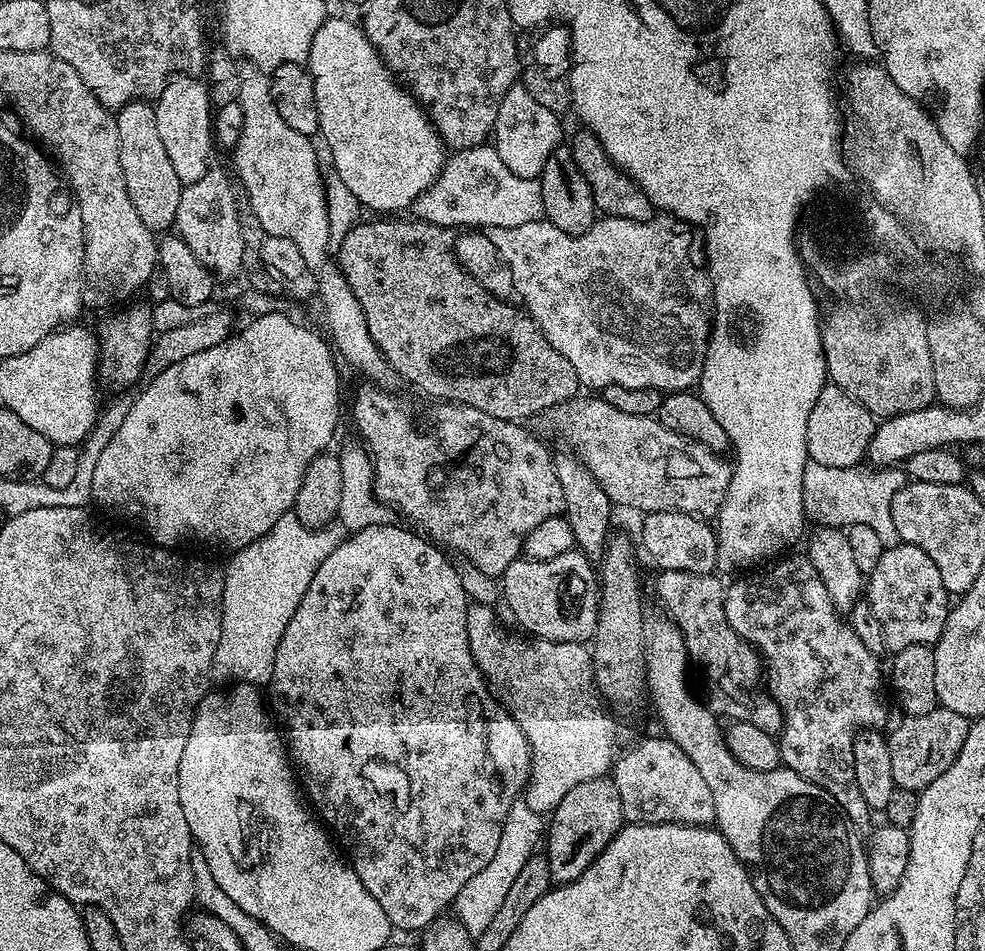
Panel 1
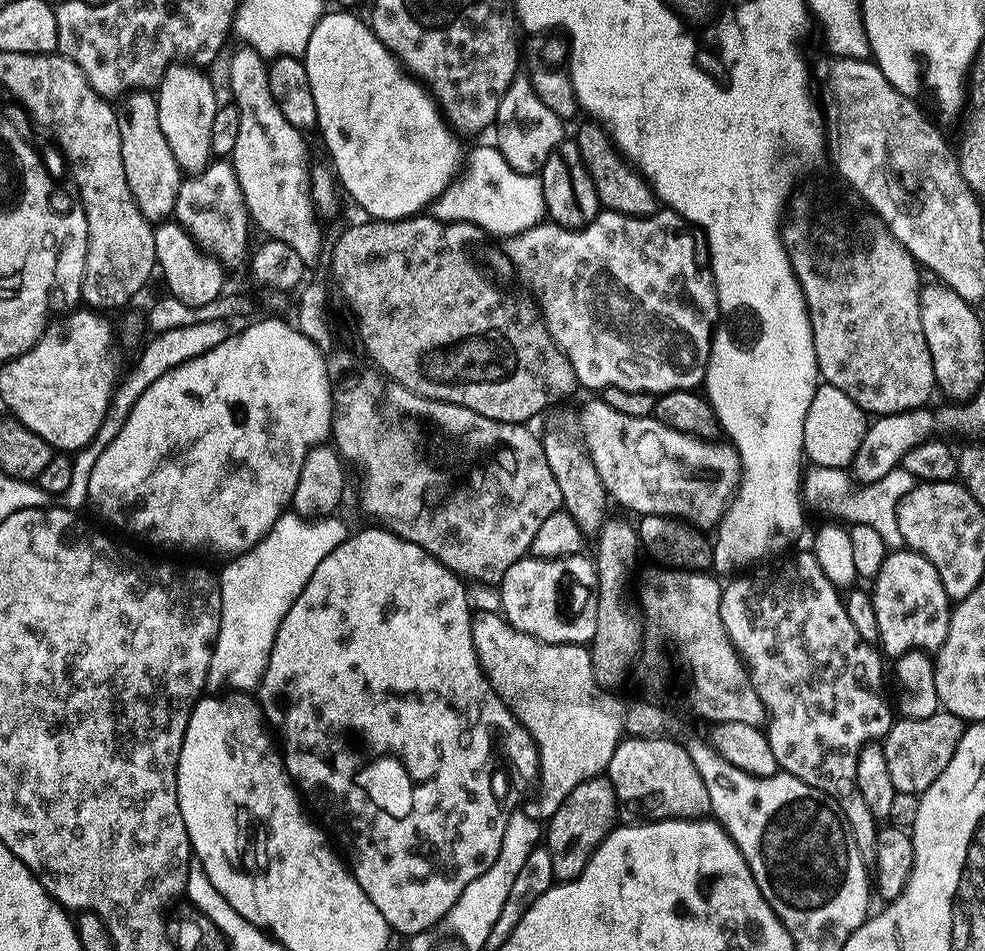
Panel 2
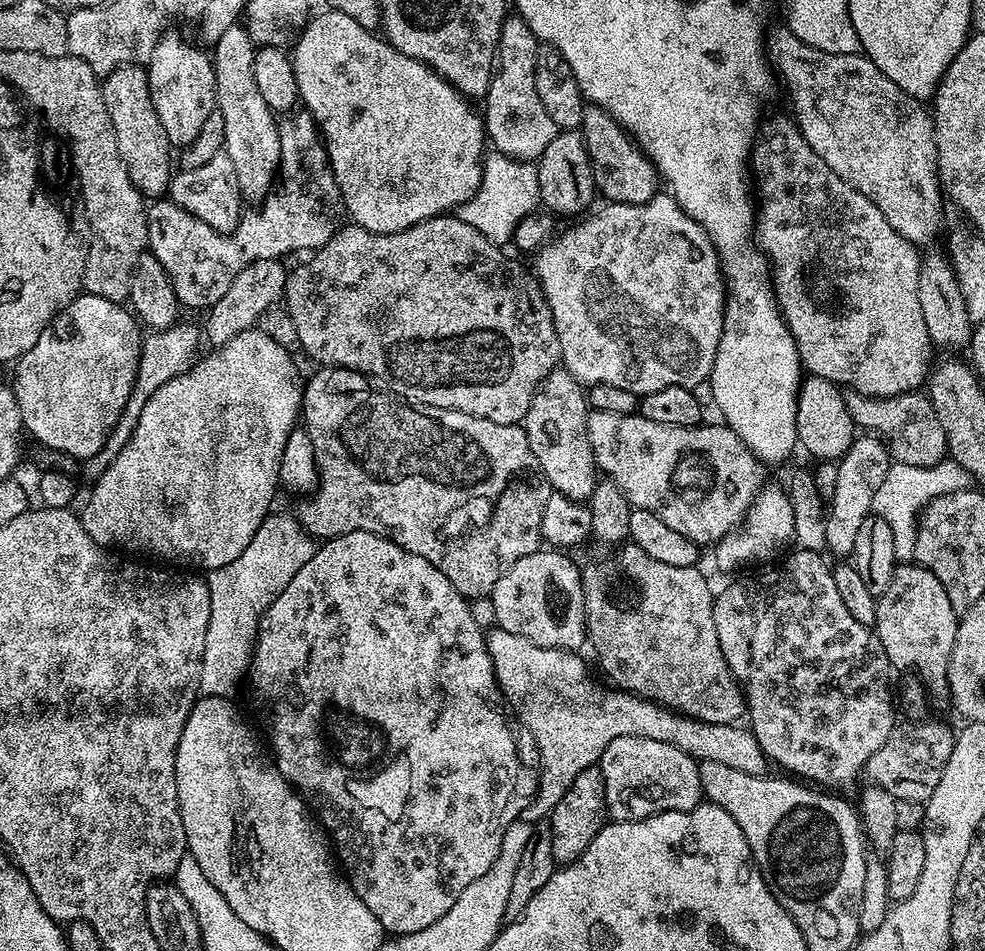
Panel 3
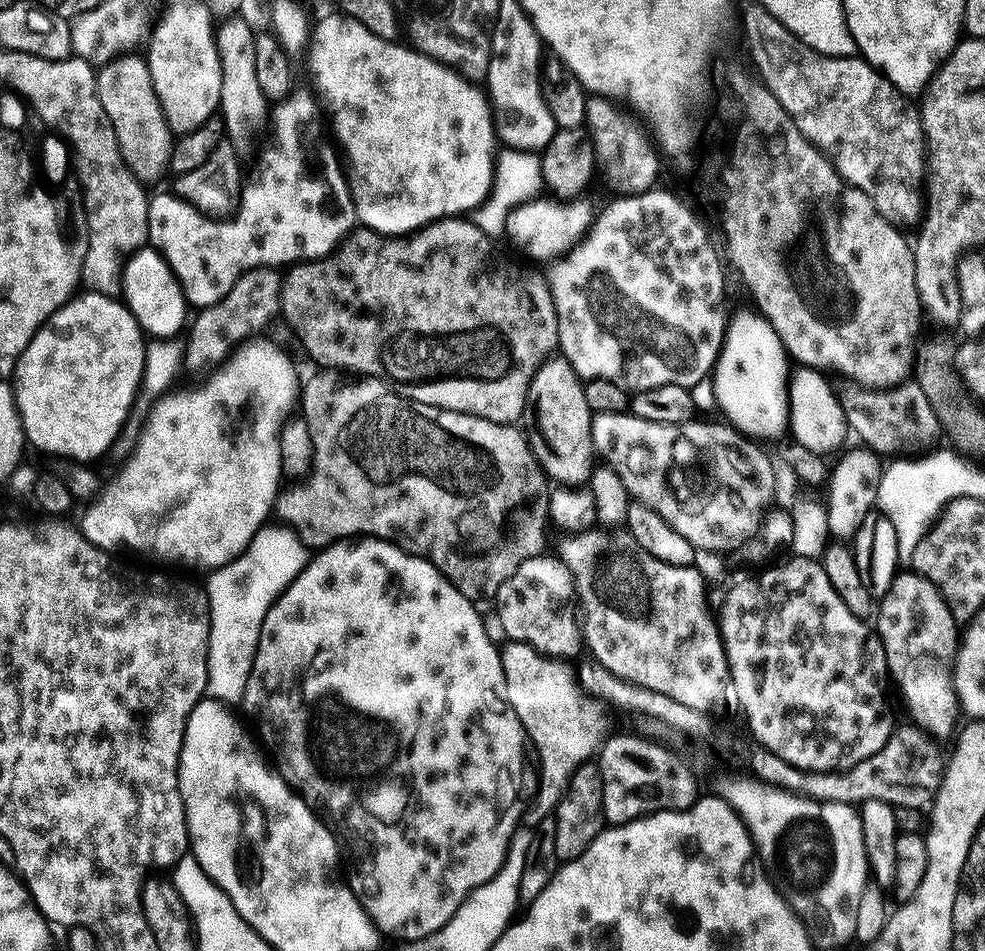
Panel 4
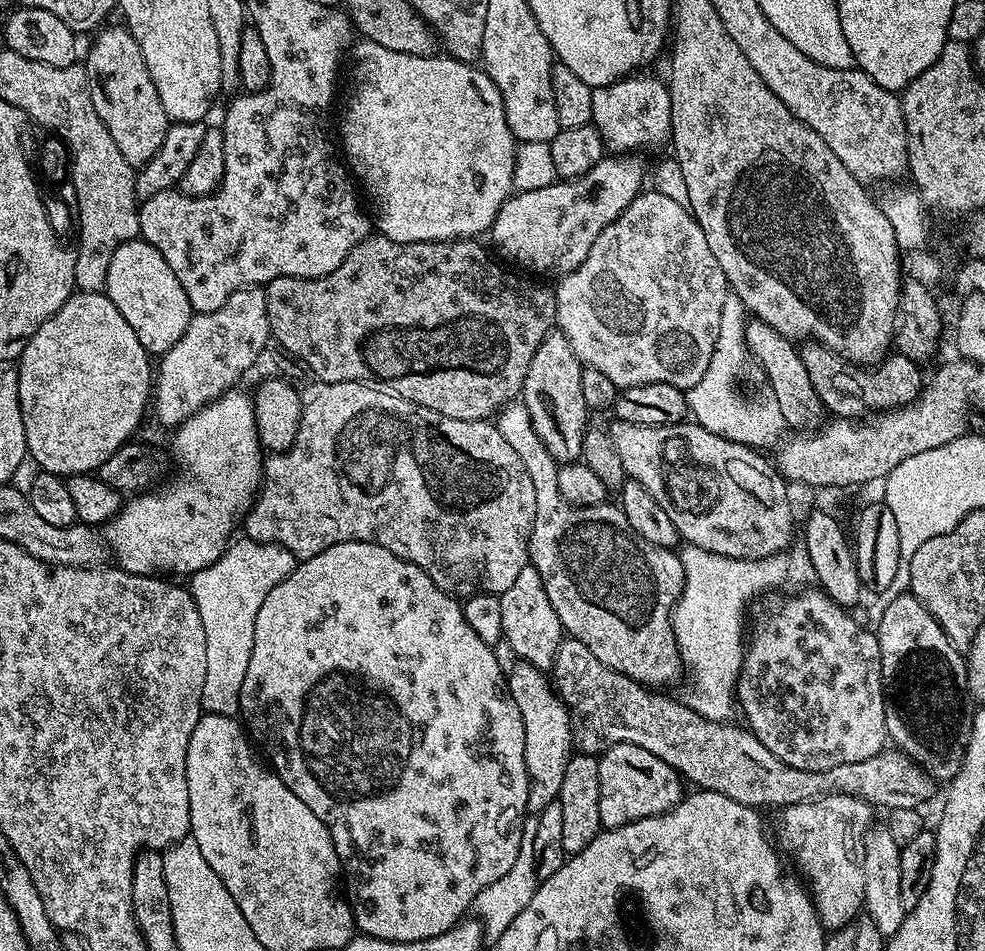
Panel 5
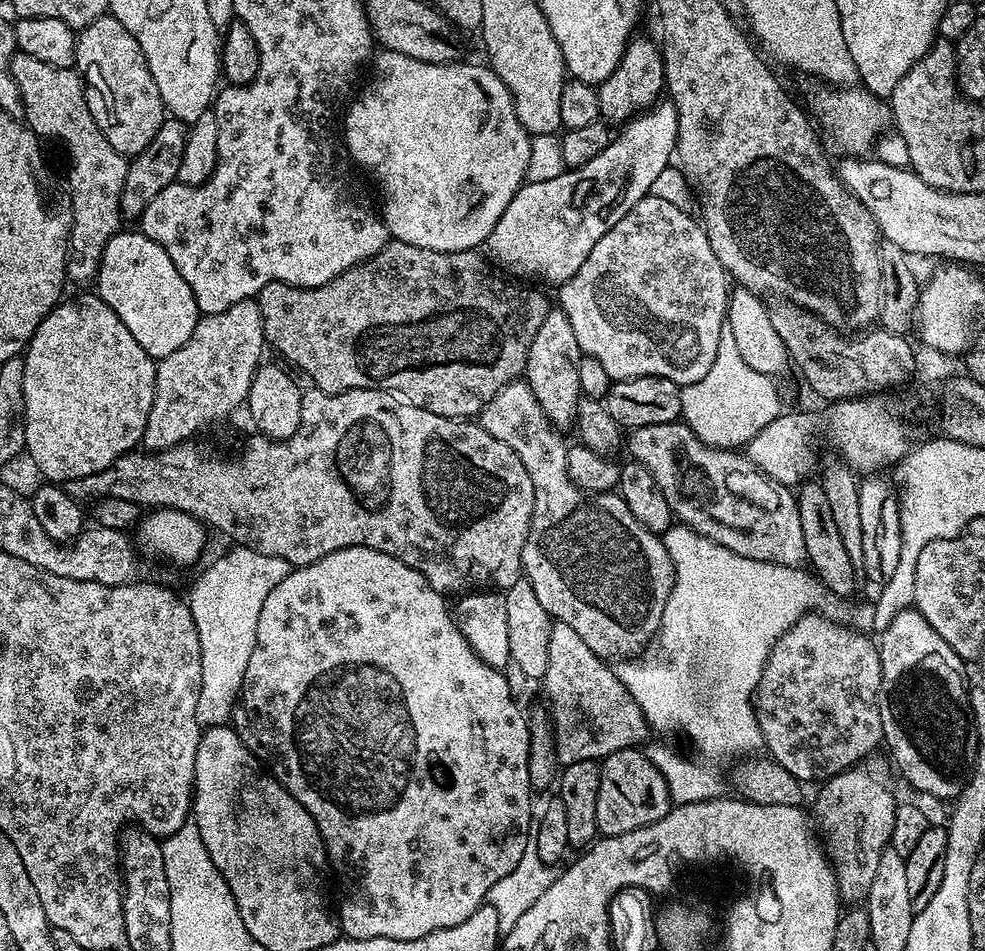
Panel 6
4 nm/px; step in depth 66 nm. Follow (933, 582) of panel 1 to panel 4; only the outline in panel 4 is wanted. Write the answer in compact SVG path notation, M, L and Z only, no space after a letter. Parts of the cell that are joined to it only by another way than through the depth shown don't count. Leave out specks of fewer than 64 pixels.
M900 570L890 582L890 590L879 597L875 618L875 635L884 643L891 679L895 687L896 684L900 687L900 692L912 711L911 723L929 737L937 736L940 740L946 739L948 735L951 737L958 728L956 719L960 716L960 704L956 701L956 687L952 685L952 665L958 647L958 624L950 614L948 604L929 580L922 578L917 572Z

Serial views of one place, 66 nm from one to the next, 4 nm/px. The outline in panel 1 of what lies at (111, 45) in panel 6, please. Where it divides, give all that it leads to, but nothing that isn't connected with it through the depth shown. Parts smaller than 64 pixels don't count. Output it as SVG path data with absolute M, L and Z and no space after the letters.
M132 100L119 108L115 118L120 135L120 165L122 178L126 178L126 194L130 194L130 202L134 202L138 218L146 222L152 233L167 233L176 222L182 185L178 174L174 174L170 157L166 155L166 145L158 135L156 109L143 100Z

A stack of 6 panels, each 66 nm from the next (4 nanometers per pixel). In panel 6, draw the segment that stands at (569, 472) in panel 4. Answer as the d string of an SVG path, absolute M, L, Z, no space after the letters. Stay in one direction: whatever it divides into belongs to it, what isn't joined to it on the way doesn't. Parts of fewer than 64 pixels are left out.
M558 306L553 307L546 314L542 326L538 326L534 342L530 342L524 376L534 398L538 398L538 406L542 406L546 418L557 430L571 429L576 423L576 408L582 399L578 386L578 362L581 355L578 338L574 338L574 326L570 326L570 318L566 318Z

